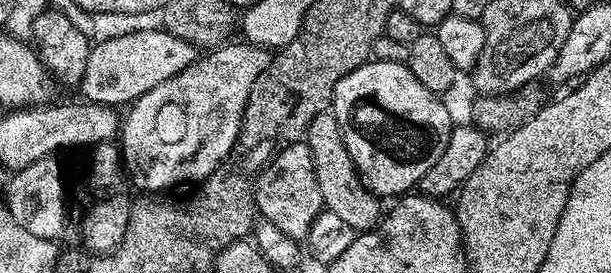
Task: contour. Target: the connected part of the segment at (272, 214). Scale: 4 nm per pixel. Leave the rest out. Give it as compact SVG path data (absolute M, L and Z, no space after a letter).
M297 142L285 146L280 159L272 166L272 171L264 176L260 186L260 205L257 213L273 223L290 239L300 242L305 239L318 214L325 211L322 190L314 170L314 162L307 142Z

